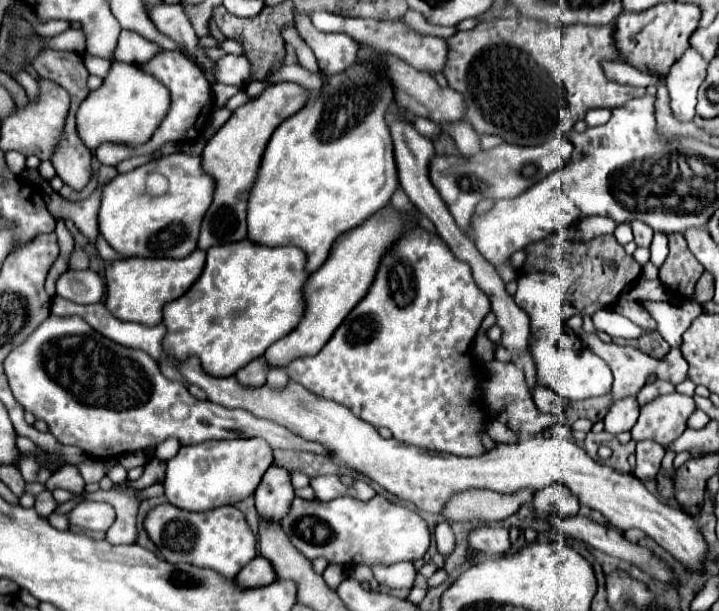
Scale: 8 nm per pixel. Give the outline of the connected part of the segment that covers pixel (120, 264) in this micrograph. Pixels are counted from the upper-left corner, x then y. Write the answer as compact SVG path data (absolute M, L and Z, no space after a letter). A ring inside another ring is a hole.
M194 251L182 259L122 259L106 267L106 307L122 321L158 325L162 307L182 297L200 277L206 263L206 251Z

